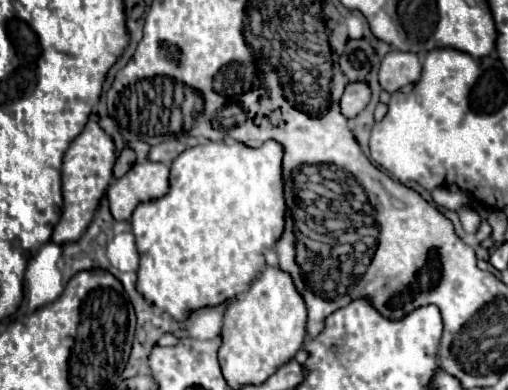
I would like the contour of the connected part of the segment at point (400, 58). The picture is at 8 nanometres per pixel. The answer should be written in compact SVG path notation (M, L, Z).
M390 51L380 65L380 87L388 93L396 93L402 87L416 83L420 75L420 61L414 53L402 53L402 51Z

